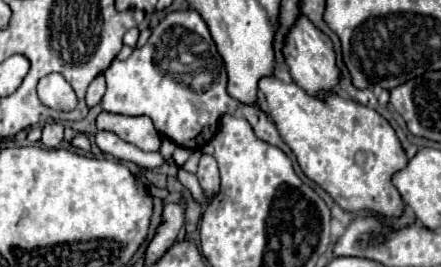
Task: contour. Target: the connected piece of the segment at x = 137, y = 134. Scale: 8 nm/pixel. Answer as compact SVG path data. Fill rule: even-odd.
M103 111L97 117L97 129L111 131L141 151L159 151L161 147L159 131L149 117L125 117Z

